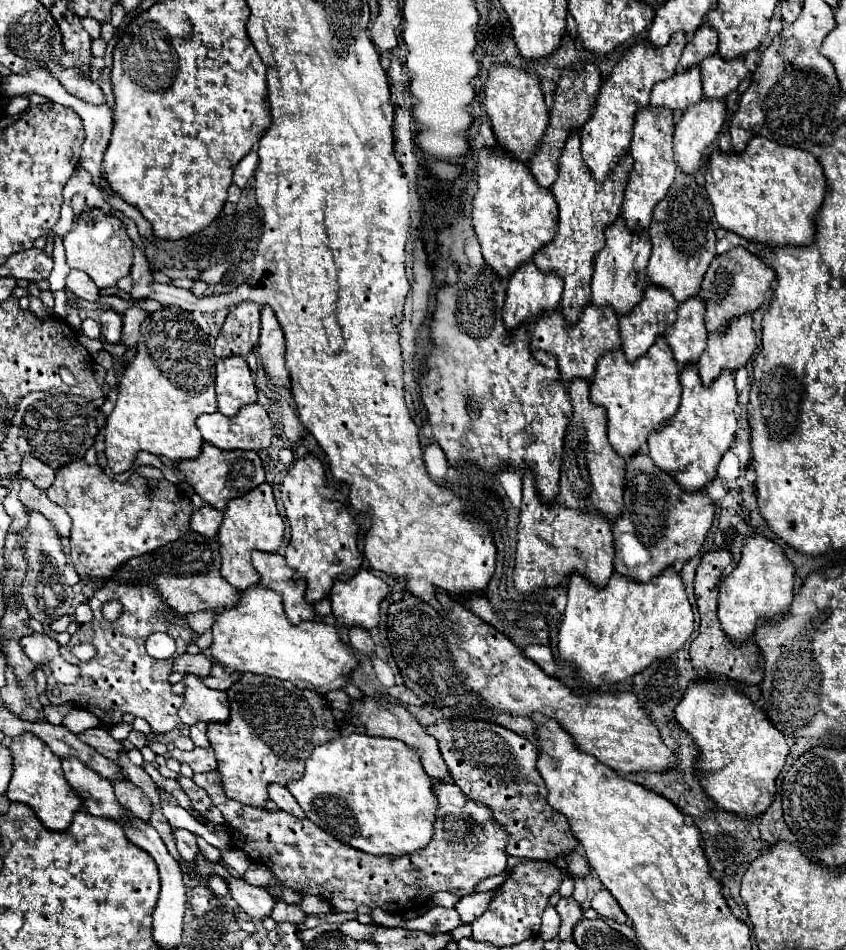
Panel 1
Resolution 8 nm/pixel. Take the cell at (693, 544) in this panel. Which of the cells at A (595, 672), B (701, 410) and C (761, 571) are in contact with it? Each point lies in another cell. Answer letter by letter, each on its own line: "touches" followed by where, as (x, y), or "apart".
A: touches (646, 581)
B: touches (671, 475)
C: apart

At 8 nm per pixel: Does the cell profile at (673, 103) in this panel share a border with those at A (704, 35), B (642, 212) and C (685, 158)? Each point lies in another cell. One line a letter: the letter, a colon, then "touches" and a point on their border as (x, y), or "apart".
A: touches (690, 67)
B: touches (660, 106)
C: touches (693, 104)

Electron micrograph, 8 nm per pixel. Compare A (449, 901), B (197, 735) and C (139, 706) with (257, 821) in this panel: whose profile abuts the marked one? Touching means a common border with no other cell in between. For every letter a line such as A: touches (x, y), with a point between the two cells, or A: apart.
A: touches (444, 891)
B: apart
C: apart

